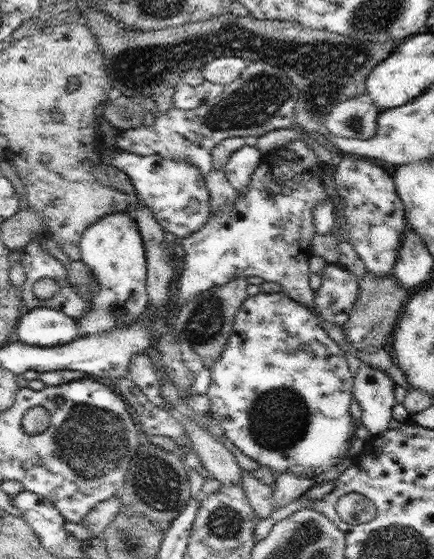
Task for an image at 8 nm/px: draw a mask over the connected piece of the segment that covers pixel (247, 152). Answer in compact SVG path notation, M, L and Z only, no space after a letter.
M246 145L231 153L229 161L223 167L223 171L227 174L229 183L238 192L245 192L251 180L253 170L259 166L261 162L261 151L255 146Z

